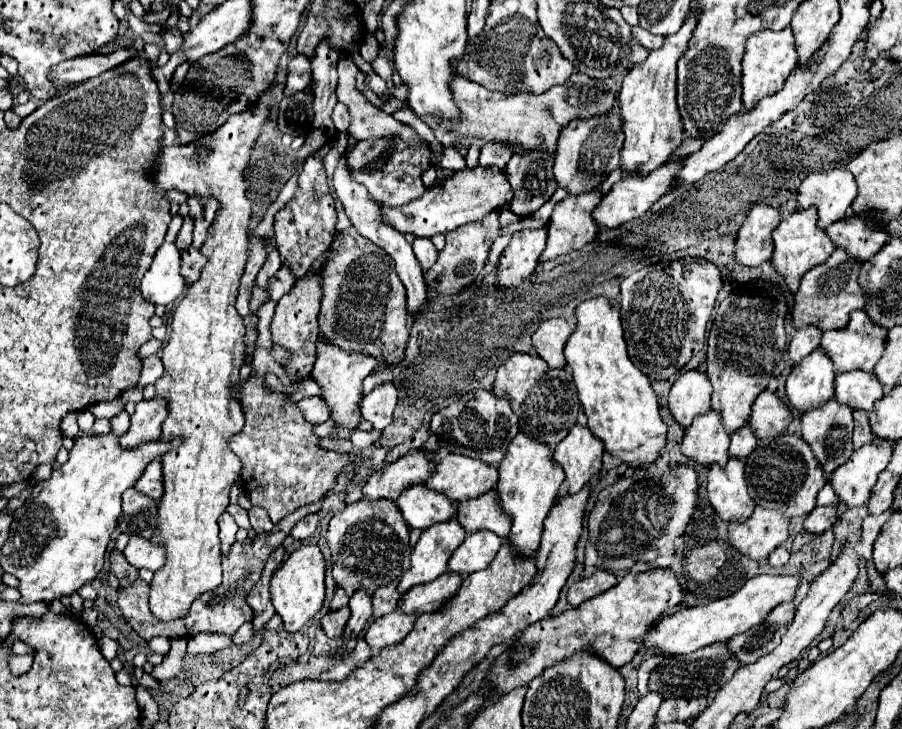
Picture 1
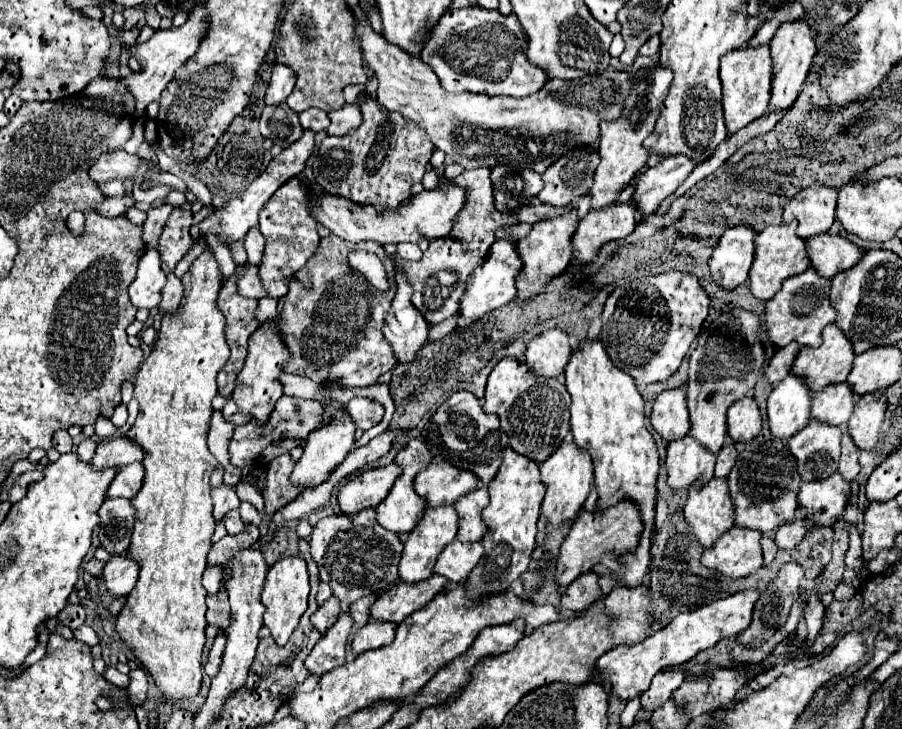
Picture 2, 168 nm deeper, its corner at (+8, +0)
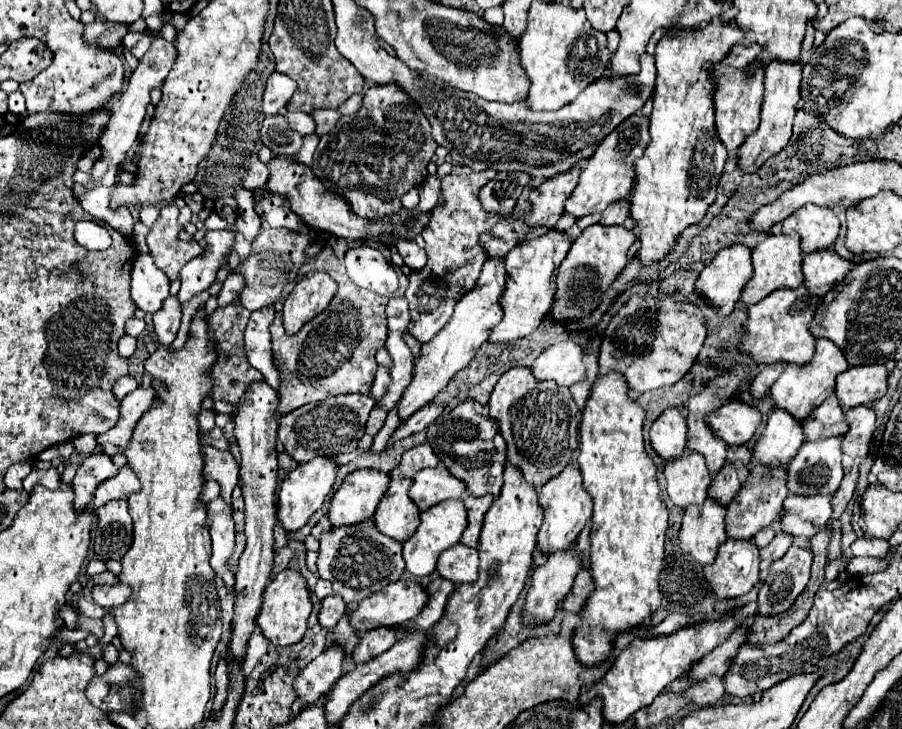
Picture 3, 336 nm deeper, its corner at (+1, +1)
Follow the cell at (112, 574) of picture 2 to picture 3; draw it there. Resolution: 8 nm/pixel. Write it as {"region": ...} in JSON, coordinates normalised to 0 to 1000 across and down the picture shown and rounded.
{"region":[[[129,797],[129,802],[104,802],[102,805],[102,819],[113,833],[133,833],[135,827],[142,824],[144,816],[146,816],[144,802],[137,802],[133,797]]]}

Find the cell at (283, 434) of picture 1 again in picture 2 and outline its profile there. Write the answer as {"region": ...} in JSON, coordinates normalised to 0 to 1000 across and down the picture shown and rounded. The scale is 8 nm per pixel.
{"region":[[[314,623],[305,628],[298,639],[294,639],[296,647],[296,667],[292,672],[294,683],[294,702],[296,708],[303,708],[307,700],[312,700],[316,691],[327,686],[334,678],[334,667],[325,667],[320,661],[320,653],[325,647],[327,634],[320,623]]]}

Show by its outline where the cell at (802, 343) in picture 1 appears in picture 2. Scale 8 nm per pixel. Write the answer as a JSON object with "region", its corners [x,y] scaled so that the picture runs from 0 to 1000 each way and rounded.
{"region":[[[875,472],[873,477],[861,480],[861,483],[857,486],[850,508],[848,508],[848,521],[850,521],[853,527],[866,524],[866,521],[877,510],[877,499],[879,499],[884,483],[886,483],[886,475],[884,475],[884,472]]]}

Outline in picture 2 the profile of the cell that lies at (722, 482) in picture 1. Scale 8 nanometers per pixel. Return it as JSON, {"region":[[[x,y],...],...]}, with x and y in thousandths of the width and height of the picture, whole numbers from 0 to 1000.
{"region":[[[790,656],[775,672],[771,667],[764,669],[757,705],[773,743],[779,752],[788,752],[799,733],[813,724],[815,716],[815,694],[804,658]]]}

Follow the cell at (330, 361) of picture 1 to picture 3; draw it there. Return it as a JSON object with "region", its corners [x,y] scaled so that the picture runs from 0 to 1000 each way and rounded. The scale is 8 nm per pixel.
{"region":[[[350,627],[341,635],[333,635],[330,643],[319,649],[308,676],[308,715],[313,717],[317,731],[337,723],[344,706],[350,704],[359,693],[364,676],[368,674],[373,652],[375,652],[375,635],[368,627]]]}

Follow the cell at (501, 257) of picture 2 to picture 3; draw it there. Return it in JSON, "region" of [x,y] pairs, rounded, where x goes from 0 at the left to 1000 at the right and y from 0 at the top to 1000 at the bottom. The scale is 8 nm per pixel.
{"region":[[[545,353],[537,361],[534,374],[528,385],[528,394],[521,396],[519,402],[512,405],[512,410],[503,421],[503,432],[494,449],[486,460],[479,462],[479,468],[470,471],[468,476],[468,490],[461,492],[461,506],[457,525],[448,536],[441,558],[443,575],[452,575],[457,567],[461,567],[466,558],[477,553],[492,528],[503,517],[506,509],[514,506],[521,492],[528,487],[528,479],[541,465],[545,449],[550,449],[557,438],[557,421],[554,421],[554,407],[559,402],[559,388],[561,388],[561,369],[559,369],[559,353]]]}

